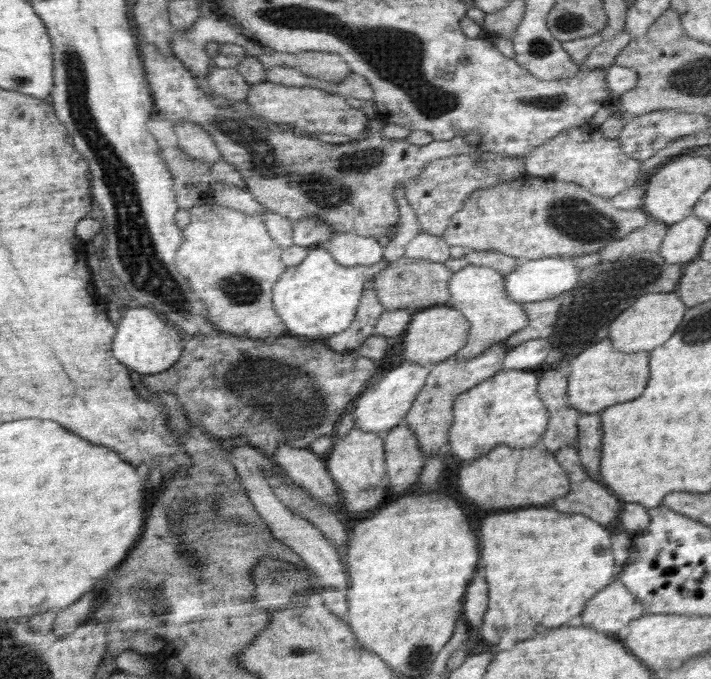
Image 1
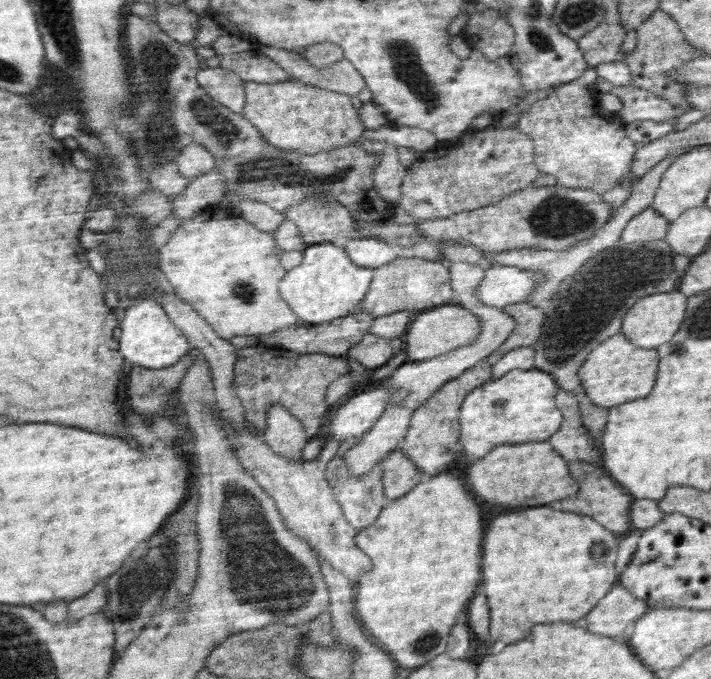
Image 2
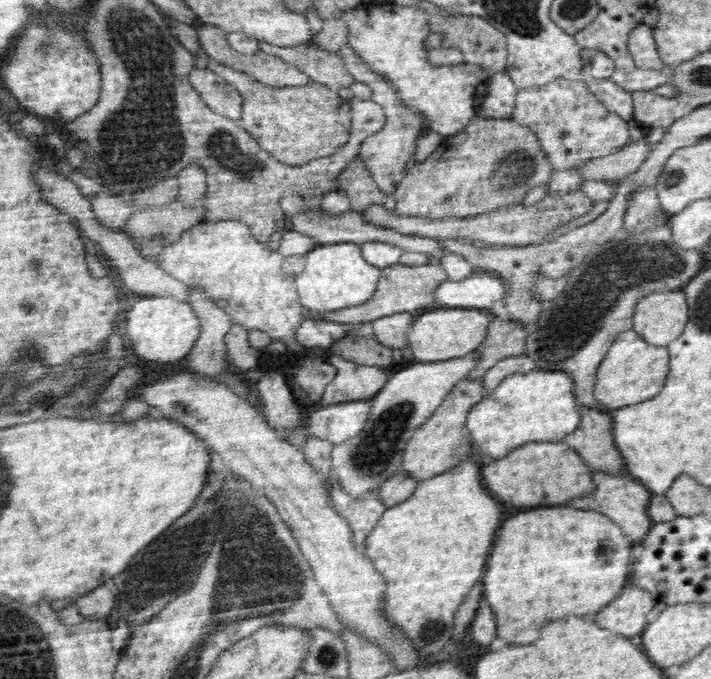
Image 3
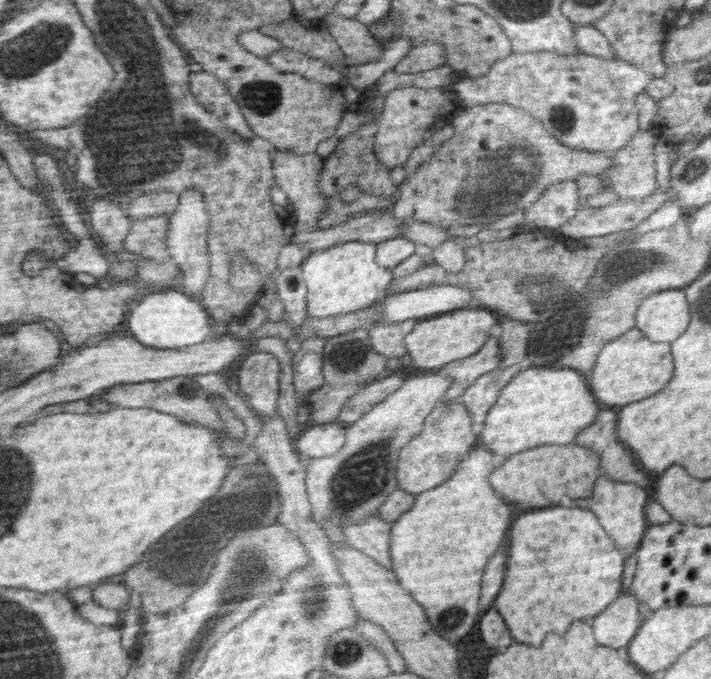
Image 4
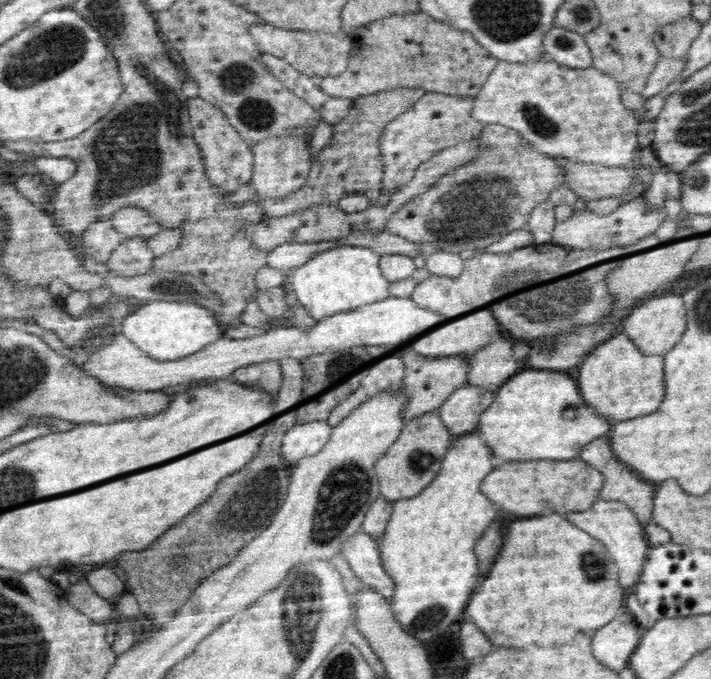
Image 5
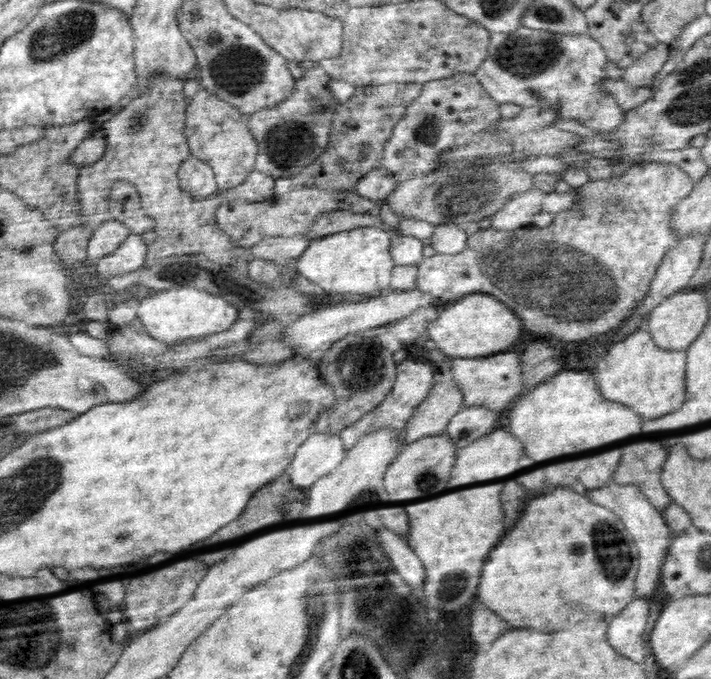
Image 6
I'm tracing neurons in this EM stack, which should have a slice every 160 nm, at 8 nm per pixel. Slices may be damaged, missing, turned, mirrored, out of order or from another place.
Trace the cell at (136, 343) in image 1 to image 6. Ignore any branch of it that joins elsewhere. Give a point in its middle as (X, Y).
(182, 314)

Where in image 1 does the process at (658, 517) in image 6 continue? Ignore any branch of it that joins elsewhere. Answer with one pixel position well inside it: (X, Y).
(589, 498)

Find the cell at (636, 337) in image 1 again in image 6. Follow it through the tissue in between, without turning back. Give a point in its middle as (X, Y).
(676, 323)

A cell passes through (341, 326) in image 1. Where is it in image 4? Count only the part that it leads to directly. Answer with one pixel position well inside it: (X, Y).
(344, 279)

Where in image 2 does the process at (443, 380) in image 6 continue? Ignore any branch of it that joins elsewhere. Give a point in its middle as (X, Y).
(530, 320)

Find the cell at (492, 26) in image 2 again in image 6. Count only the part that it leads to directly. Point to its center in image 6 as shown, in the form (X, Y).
(421, 41)

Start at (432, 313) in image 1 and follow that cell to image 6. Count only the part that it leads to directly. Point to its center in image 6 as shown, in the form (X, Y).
(479, 326)

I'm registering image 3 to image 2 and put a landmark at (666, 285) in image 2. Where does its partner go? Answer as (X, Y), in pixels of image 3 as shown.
(667, 285)

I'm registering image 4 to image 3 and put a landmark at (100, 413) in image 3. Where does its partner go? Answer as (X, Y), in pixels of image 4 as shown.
(102, 413)

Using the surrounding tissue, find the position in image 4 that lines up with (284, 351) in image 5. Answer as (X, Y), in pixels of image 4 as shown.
(289, 344)

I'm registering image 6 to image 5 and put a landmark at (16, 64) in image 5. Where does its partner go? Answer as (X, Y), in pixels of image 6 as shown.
(19, 57)

